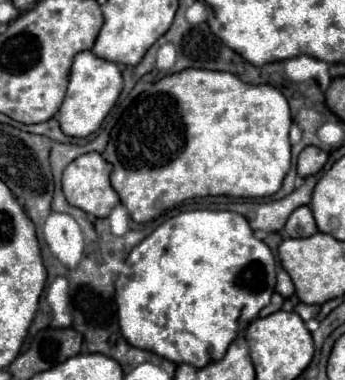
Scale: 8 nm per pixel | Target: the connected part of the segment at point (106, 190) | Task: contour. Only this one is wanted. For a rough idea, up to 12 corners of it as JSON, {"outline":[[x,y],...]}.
{"outline":[[85,153],[63,173],[69,205],[107,217],[119,205],[111,165]]}

